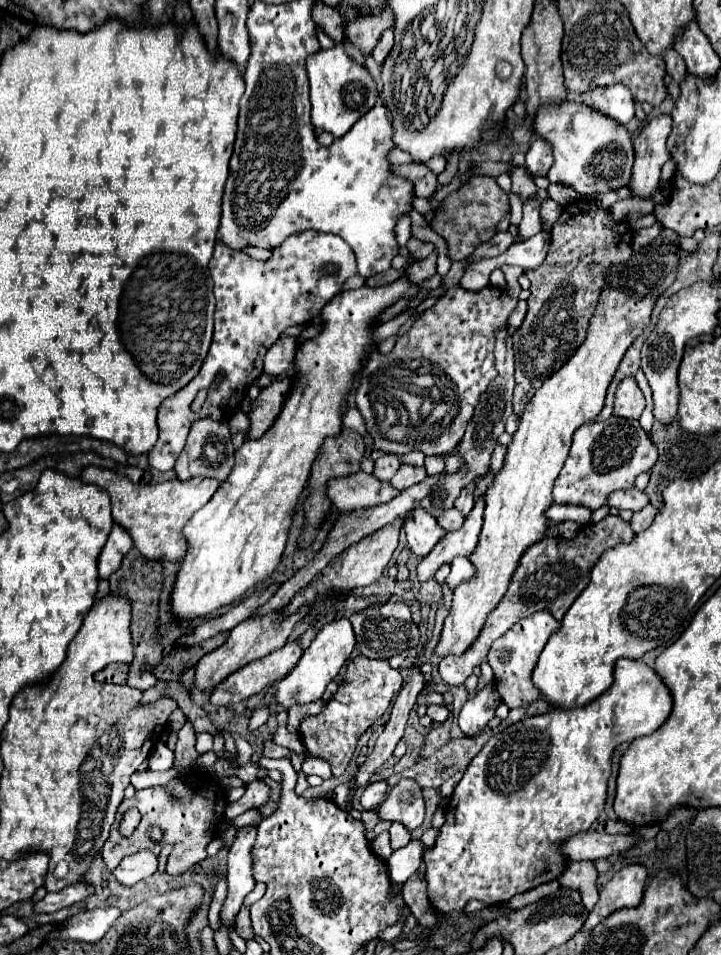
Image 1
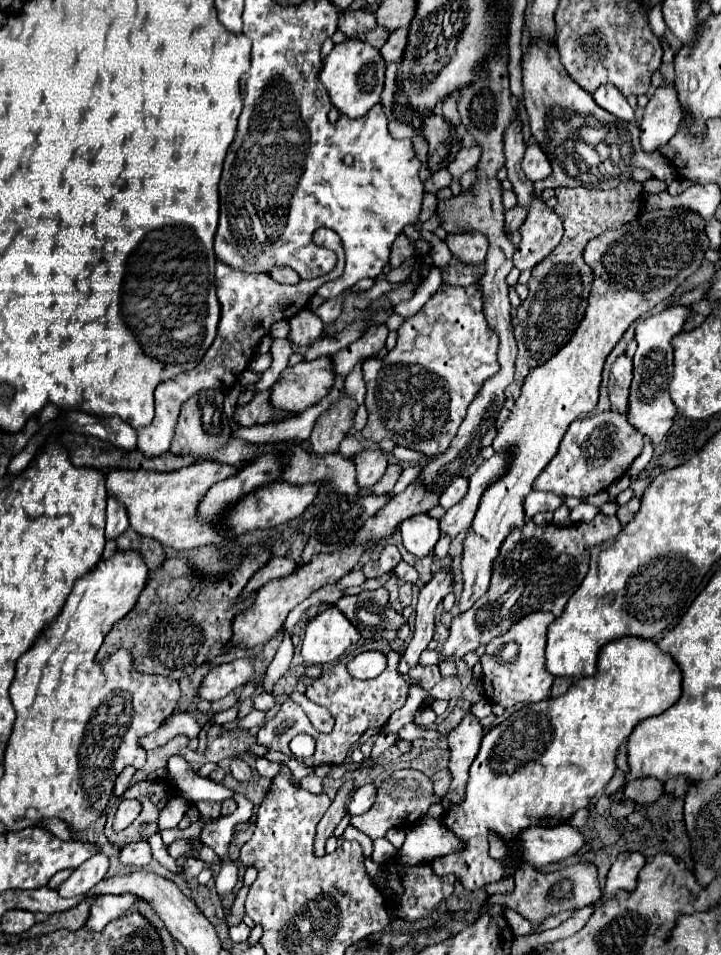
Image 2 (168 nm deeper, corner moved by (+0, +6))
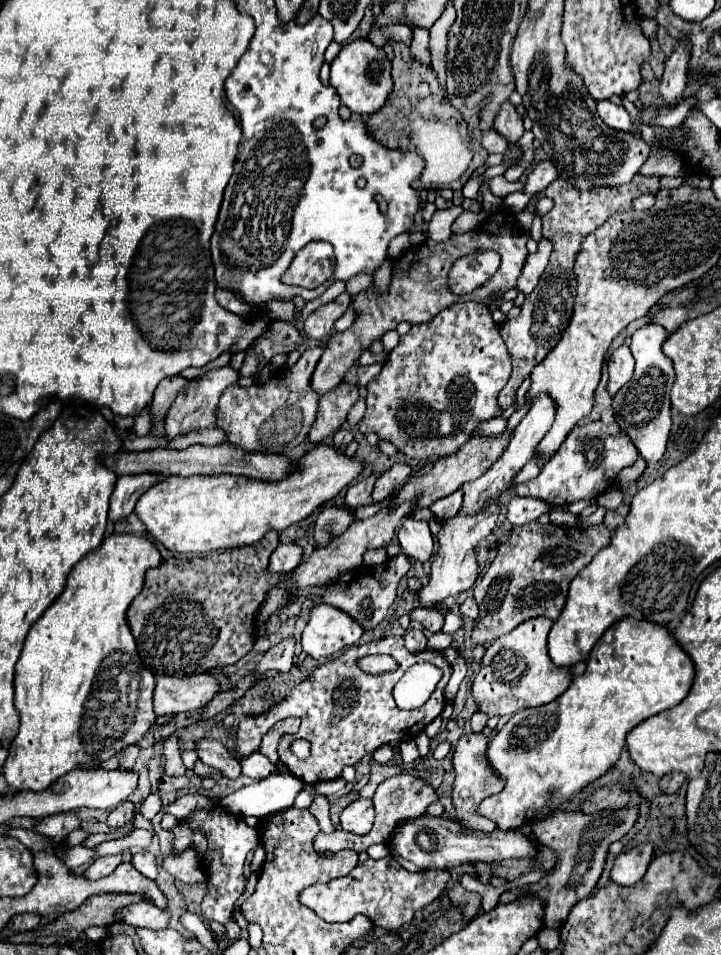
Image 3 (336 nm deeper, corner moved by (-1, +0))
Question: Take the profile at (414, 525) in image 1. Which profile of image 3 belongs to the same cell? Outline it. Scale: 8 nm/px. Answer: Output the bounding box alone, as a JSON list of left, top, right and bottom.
[398,519,434,561]

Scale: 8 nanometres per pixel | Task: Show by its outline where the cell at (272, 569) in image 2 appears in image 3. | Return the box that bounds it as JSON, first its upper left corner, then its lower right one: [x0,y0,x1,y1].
[270,543,302,573]

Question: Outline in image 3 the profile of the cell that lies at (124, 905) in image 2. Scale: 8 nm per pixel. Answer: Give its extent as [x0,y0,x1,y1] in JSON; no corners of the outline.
[120,903,170,929]

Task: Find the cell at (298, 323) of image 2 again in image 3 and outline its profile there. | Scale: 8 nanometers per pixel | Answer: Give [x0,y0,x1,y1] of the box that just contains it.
[304,291,350,339]

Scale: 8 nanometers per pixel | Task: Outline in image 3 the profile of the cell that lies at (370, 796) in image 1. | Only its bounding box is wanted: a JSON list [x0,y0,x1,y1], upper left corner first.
[340,799,374,835]

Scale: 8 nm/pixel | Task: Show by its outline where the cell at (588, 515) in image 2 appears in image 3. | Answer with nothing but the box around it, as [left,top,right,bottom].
[550,509,578,527]

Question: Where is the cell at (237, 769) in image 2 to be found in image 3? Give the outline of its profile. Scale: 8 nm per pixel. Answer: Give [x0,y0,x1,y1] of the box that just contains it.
[194,737,240,779]

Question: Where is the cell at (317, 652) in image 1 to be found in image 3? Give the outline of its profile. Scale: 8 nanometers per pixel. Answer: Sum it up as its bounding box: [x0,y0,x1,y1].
[302,603,362,659]

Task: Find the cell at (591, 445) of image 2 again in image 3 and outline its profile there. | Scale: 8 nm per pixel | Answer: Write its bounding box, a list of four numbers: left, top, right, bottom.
[514,421,638,507]

